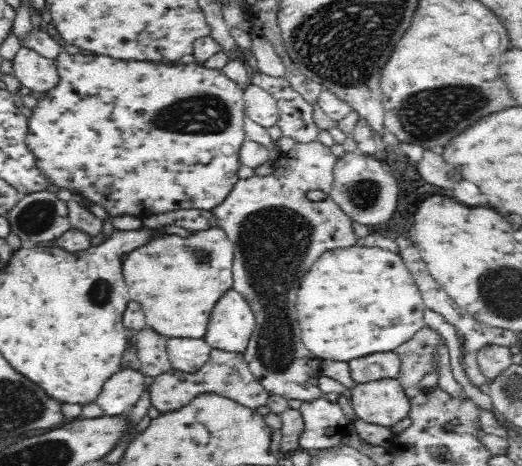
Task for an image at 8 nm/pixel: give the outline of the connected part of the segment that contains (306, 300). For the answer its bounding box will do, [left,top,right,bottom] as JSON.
[297,243,426,363]

